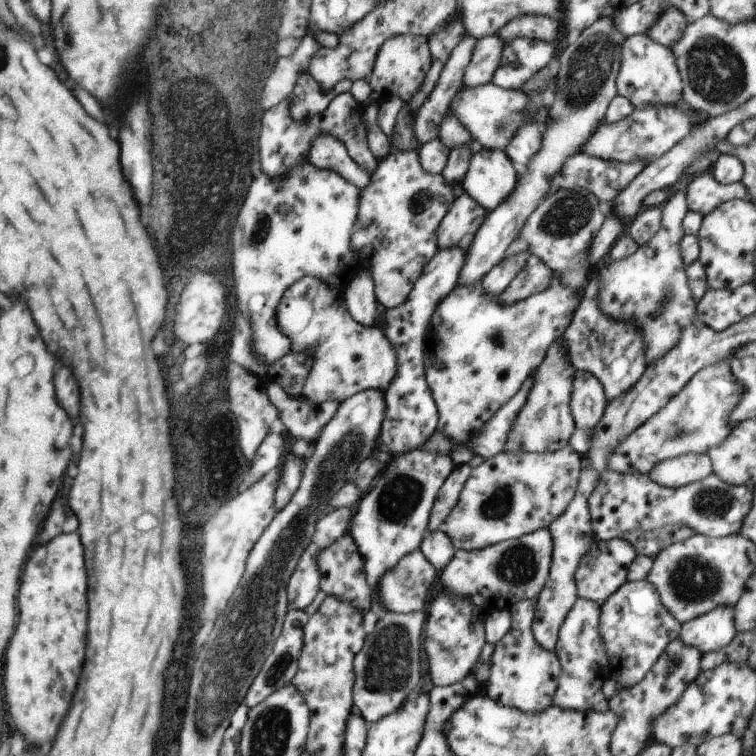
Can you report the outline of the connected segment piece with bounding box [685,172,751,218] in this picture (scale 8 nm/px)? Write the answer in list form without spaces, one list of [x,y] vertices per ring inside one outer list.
[[[701,172],[699,176],[695,176],[691,184],[687,184],[685,194],[687,194],[689,212],[701,214],[701,218],[705,214],[711,214],[711,210],[719,210],[723,202],[751,200],[751,194],[743,186],[743,182],[719,184],[719,180],[715,180],[711,172]]]

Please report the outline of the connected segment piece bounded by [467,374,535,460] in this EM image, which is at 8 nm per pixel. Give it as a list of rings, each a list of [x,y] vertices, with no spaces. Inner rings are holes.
[[[531,374],[531,378],[527,378],[527,382],[523,382],[523,388],[519,390],[519,394],[515,394],[515,398],[511,398],[511,402],[507,402],[507,406],[503,406],[503,410],[495,412],[495,418],[487,420],[487,426],[483,426],[483,430],[479,430],[481,434],[471,444],[467,444],[467,446],[471,446],[475,456],[489,460],[497,452],[503,452],[503,444],[509,436],[513,420],[515,420],[517,412],[521,410],[521,406],[525,404],[527,392],[533,386],[533,376],[535,374]]]

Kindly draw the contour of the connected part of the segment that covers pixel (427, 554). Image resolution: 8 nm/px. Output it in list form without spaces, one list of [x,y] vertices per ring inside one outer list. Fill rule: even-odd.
[[[439,530],[435,532],[427,532],[423,536],[423,544],[419,546],[421,556],[433,566],[433,570],[445,570],[451,560],[455,558],[455,544],[451,544],[451,540]]]

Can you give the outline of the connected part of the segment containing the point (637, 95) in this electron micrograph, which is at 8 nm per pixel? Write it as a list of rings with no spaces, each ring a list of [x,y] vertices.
[[[645,34],[629,36],[627,42],[623,42],[621,52],[621,70],[615,80],[617,96],[625,98],[633,110],[637,108],[659,108],[667,104],[677,104],[681,100],[681,78],[675,64],[675,56],[667,46],[661,46],[653,40],[649,40]]]

